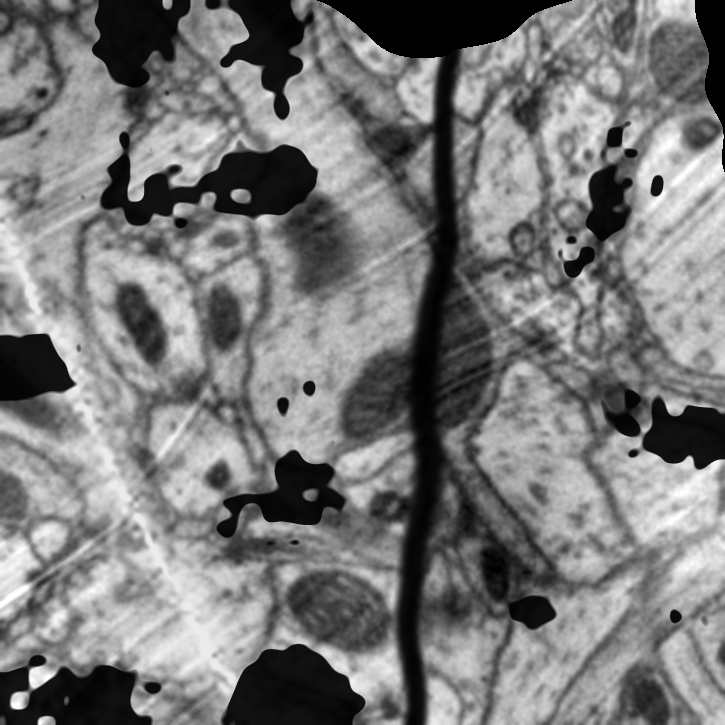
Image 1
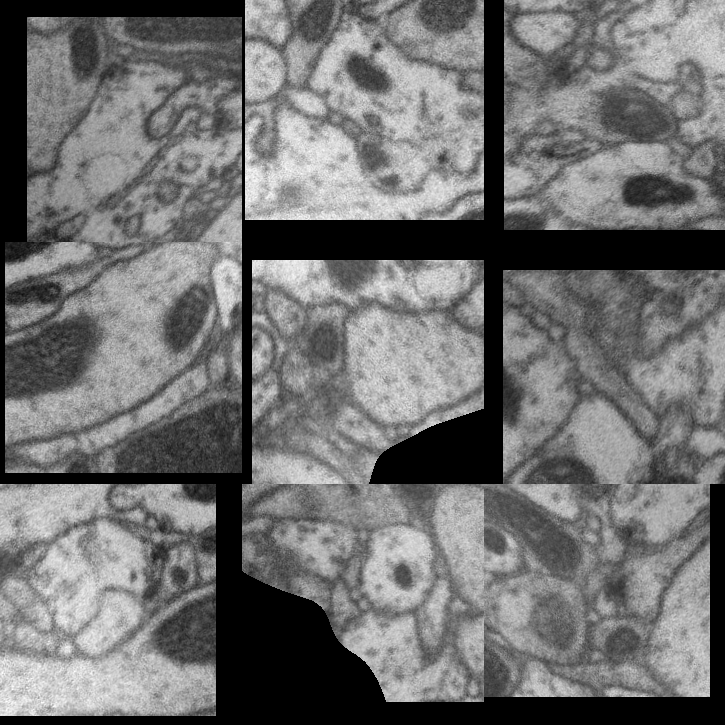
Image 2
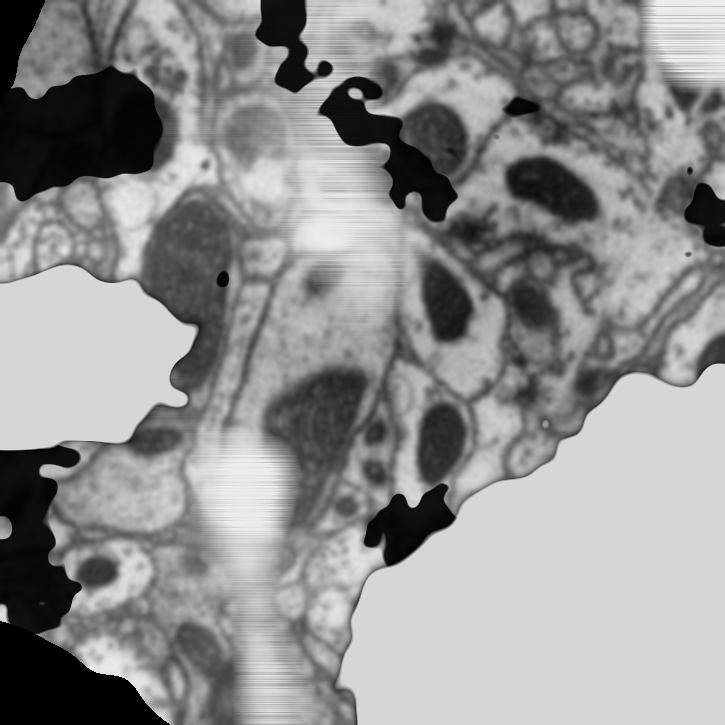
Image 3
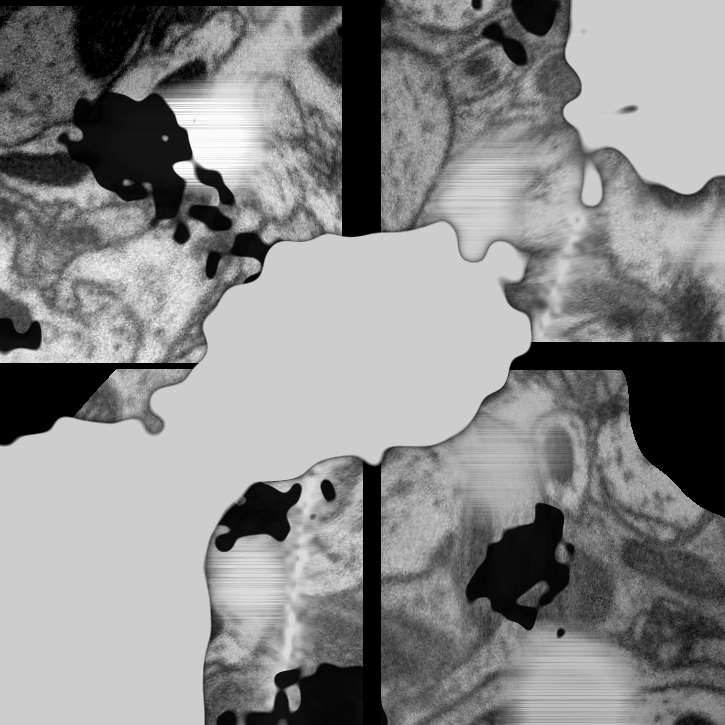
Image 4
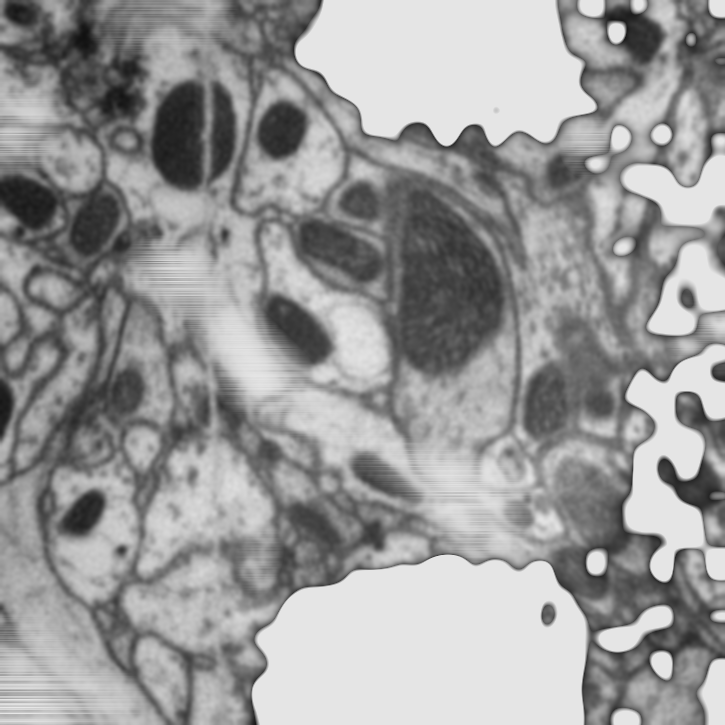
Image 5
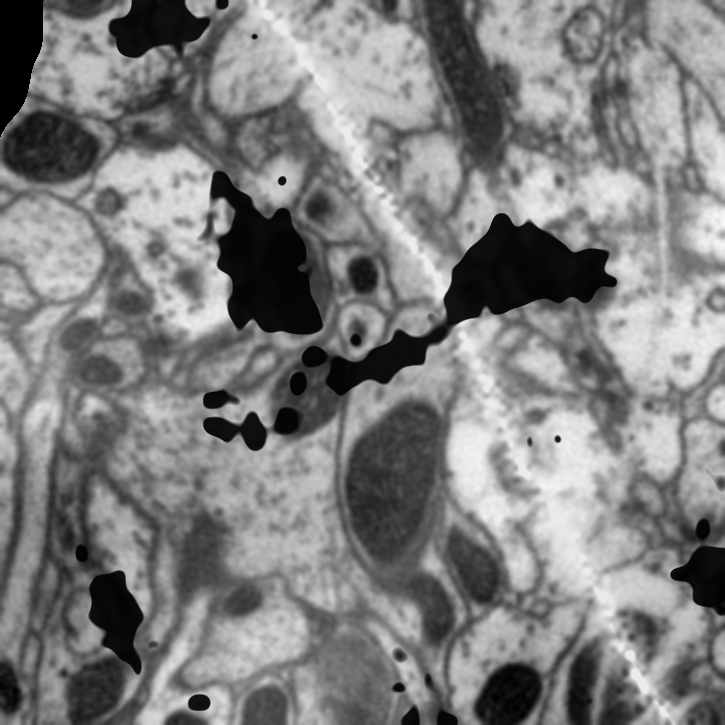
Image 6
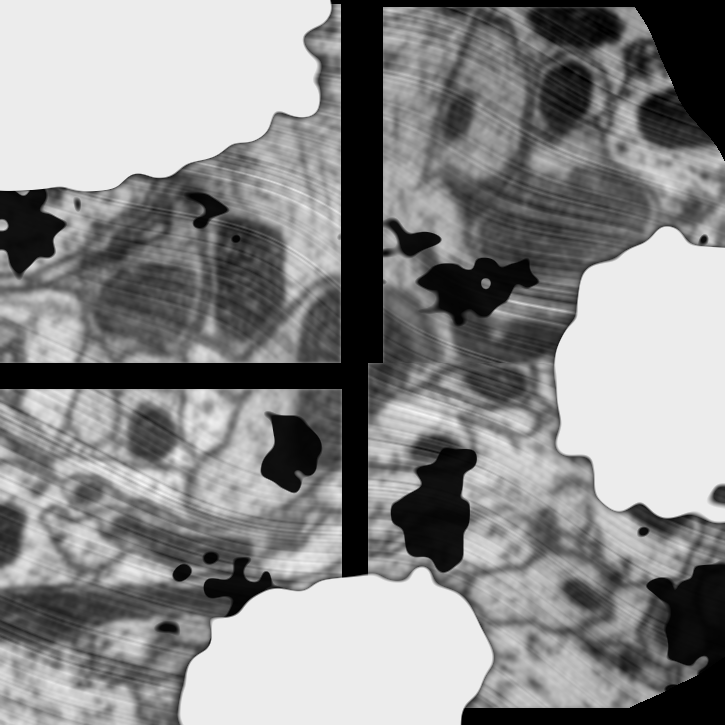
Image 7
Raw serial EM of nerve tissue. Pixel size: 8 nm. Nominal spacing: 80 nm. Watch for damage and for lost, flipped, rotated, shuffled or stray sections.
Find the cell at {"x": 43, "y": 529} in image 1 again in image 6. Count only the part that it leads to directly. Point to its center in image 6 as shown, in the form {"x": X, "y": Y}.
{"x": 722, "y": 402}

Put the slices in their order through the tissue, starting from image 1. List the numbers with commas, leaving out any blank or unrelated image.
1, 2, 3, 4, 5, 6, 7

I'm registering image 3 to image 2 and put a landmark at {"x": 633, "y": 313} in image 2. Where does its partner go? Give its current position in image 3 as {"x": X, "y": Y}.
{"x": 574, "y": 65}

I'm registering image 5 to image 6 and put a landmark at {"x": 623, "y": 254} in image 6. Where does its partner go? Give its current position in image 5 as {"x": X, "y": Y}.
{"x": 259, "y": 588}

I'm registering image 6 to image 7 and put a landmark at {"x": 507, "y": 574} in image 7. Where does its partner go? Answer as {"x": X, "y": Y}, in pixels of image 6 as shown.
{"x": 687, "y": 465}

